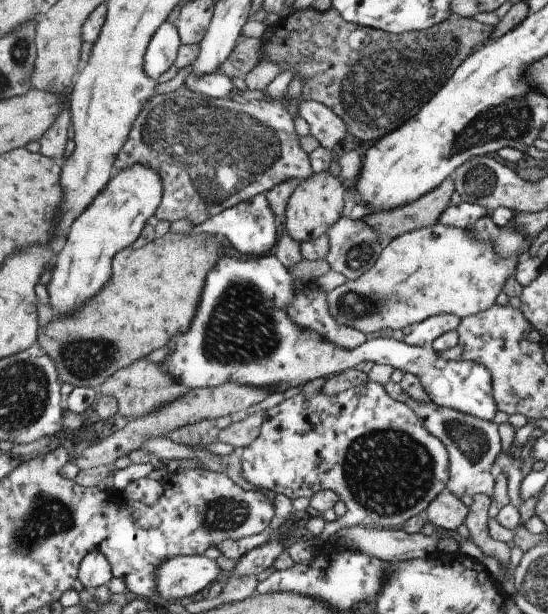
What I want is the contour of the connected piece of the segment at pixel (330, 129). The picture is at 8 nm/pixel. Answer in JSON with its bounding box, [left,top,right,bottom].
[299,100,351,149]

